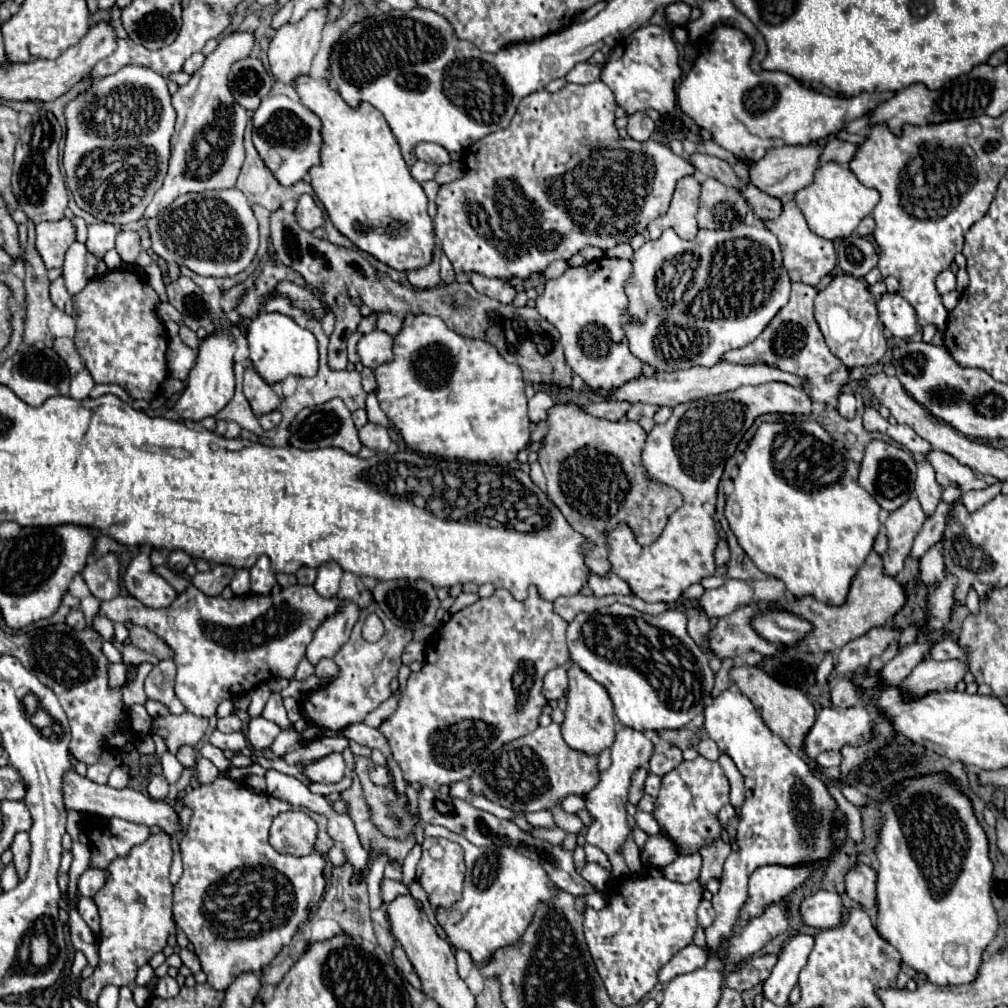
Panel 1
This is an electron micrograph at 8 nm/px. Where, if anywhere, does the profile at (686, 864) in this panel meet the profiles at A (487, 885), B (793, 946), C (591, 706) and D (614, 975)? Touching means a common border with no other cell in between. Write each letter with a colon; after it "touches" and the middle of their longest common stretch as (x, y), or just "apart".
A: apart
B: apart
C: apart
D: touches (678, 880)

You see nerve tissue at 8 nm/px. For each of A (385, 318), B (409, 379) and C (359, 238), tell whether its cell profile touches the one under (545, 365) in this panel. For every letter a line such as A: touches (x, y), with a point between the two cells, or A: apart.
A: touches (392, 313)
B: touches (472, 339)
C: touches (364, 252)

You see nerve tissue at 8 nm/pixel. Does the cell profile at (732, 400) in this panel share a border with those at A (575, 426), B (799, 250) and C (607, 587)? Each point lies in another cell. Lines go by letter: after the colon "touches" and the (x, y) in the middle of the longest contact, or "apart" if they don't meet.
A: touches (627, 523)
B: apart
C: touches (623, 580)

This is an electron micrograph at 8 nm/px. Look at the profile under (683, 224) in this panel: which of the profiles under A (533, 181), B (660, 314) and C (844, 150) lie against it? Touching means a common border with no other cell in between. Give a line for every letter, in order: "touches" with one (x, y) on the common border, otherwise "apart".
A: touches (670, 200)
B: touches (675, 232)
C: apart

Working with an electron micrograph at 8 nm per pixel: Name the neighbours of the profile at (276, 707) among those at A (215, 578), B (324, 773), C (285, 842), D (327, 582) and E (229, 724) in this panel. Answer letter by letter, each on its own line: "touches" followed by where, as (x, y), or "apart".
A: apart
B: apart
C: apart
D: apart
E: apart

